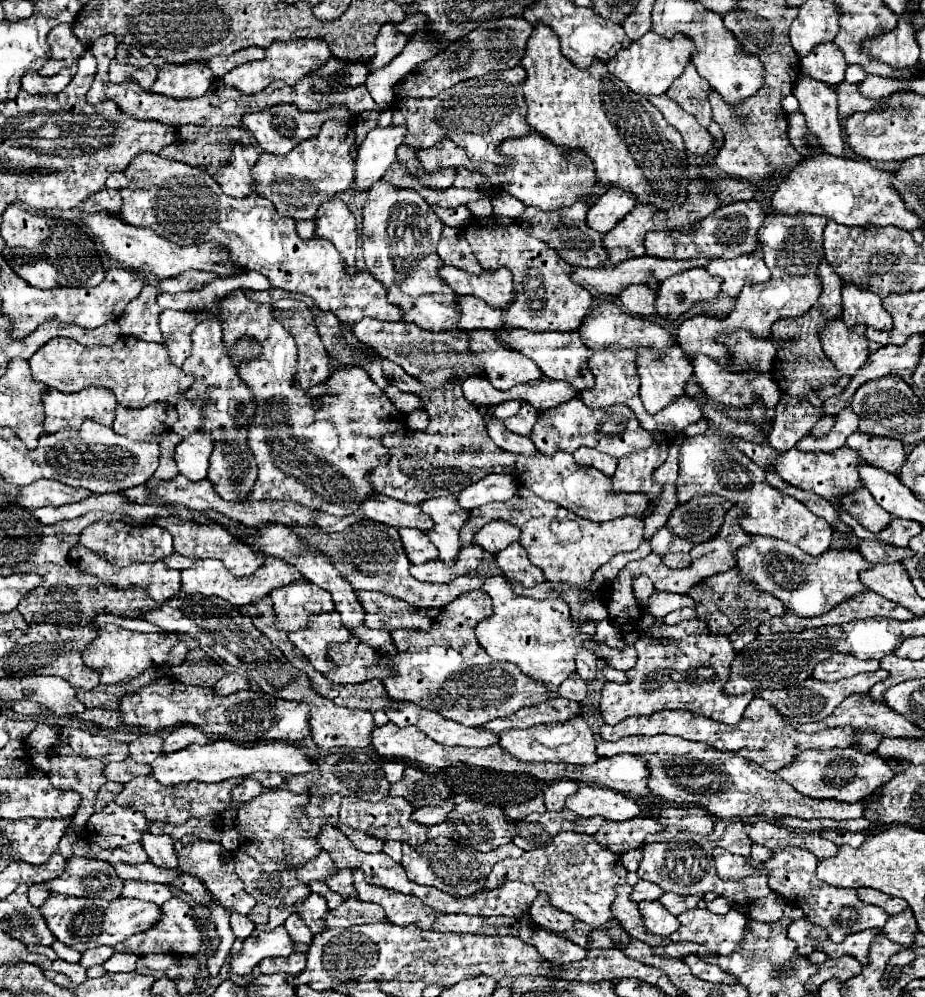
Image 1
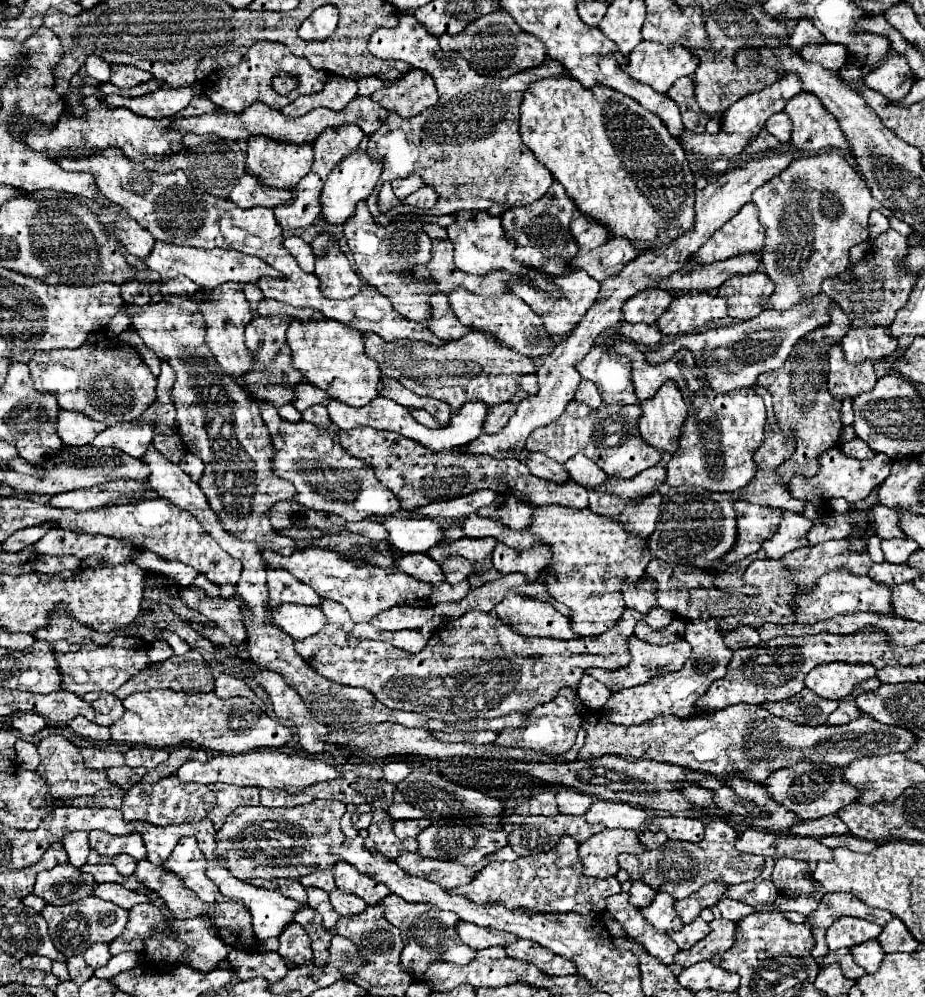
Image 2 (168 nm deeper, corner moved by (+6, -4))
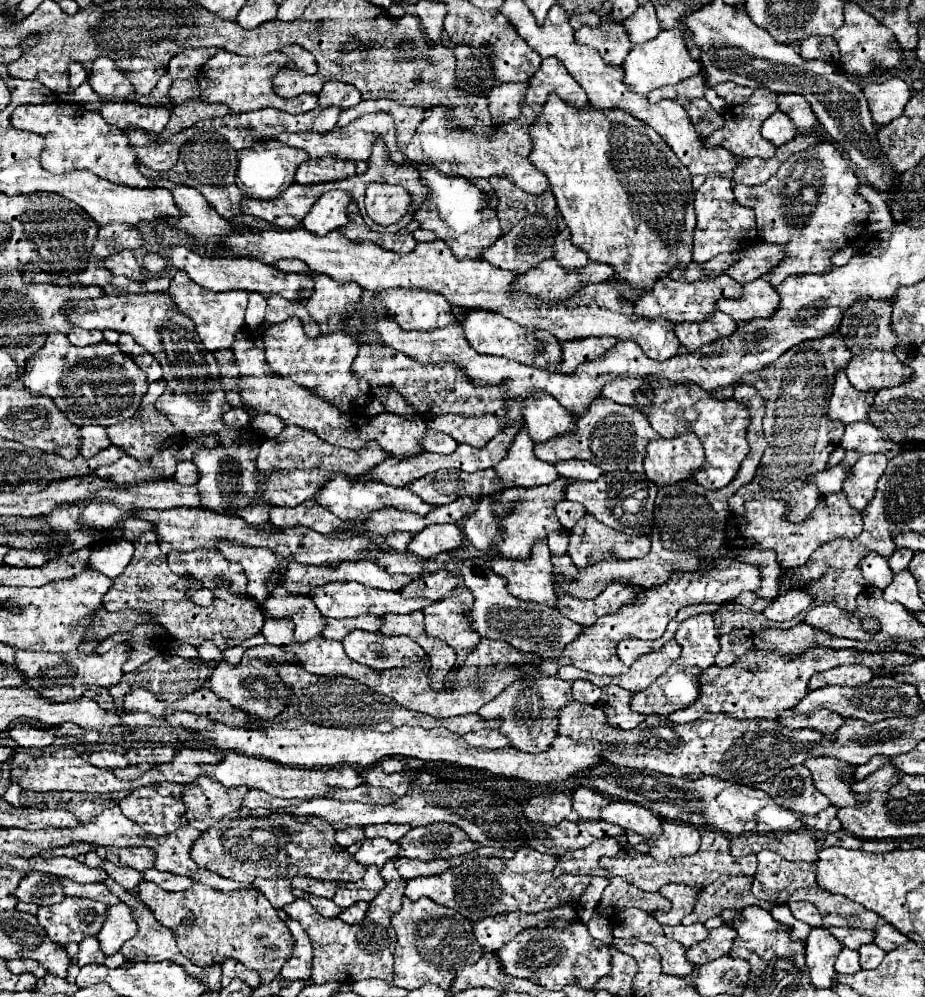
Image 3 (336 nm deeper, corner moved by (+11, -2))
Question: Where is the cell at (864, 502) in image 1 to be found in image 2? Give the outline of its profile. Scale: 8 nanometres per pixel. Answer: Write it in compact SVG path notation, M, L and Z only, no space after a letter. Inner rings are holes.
M871 505L869 511L875 517L875 529L877 529L877 537L879 539L891 539L891 537L905 537L901 533L901 529L897 527L897 515L893 509L885 507L885 505Z

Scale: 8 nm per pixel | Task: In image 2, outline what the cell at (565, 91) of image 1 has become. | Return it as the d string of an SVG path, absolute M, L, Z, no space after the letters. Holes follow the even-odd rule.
M569 75L545 77L525 89L519 133L523 143L565 187L569 197L573 197L583 215L605 223L611 235L631 239L639 251L673 241L677 233L683 233L693 225L695 177L689 169L685 151L667 127L661 125L661 119L637 105L635 99L617 93L607 85L585 89Z

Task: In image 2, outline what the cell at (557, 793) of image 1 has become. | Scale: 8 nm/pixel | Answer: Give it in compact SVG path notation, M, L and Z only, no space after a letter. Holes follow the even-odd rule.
M561 789L557 791L555 797L557 797L557 809L563 815L583 815L593 801L589 795L571 789Z

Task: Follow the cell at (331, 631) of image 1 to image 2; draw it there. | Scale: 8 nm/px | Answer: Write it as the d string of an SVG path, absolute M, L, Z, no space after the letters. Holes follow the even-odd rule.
M283 605L273 611L273 621L281 625L281 629L297 643L303 641L321 629L327 627L327 617L321 609L301 607L301 605Z

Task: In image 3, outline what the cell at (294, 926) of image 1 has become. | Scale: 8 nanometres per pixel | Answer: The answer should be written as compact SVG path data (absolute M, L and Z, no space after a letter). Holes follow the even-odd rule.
M288 919L286 921L288 929L292 931L296 943L292 949L292 957L284 963L280 977L288 979L288 981L310 981L312 979L312 947L310 947L310 939L304 933L304 929L300 927L300 923Z

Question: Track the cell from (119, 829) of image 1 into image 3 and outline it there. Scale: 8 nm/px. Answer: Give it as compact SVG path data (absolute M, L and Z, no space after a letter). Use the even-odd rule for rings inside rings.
M98 847L96 855L122 865L122 867L130 867L136 871L146 871L154 867L156 861L156 853L152 849L146 847L124 847L124 849L110 849L110 847Z

